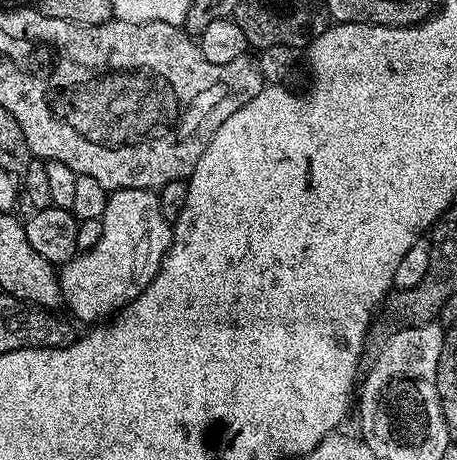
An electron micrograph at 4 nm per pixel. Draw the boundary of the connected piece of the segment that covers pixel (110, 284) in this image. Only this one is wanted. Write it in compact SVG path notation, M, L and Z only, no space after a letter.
M120 189L111 192L103 221L102 237L98 237L98 245L94 245L89 251L80 251L76 258L63 264L58 271L63 306L72 310L73 320L81 319L87 325L111 320L126 304L133 303L144 292L146 285L154 281L168 247L172 244L173 224L166 217L162 217L160 196L155 190Z

